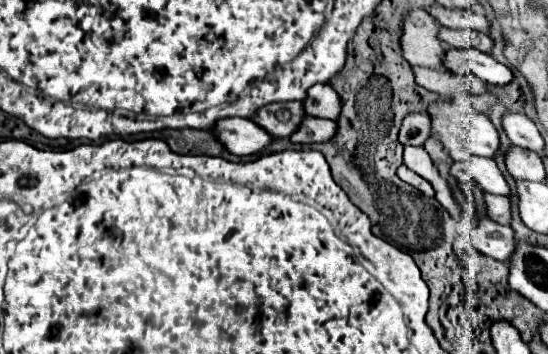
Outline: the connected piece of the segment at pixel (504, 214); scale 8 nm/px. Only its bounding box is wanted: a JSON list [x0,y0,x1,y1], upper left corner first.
[485,194,511,224]

